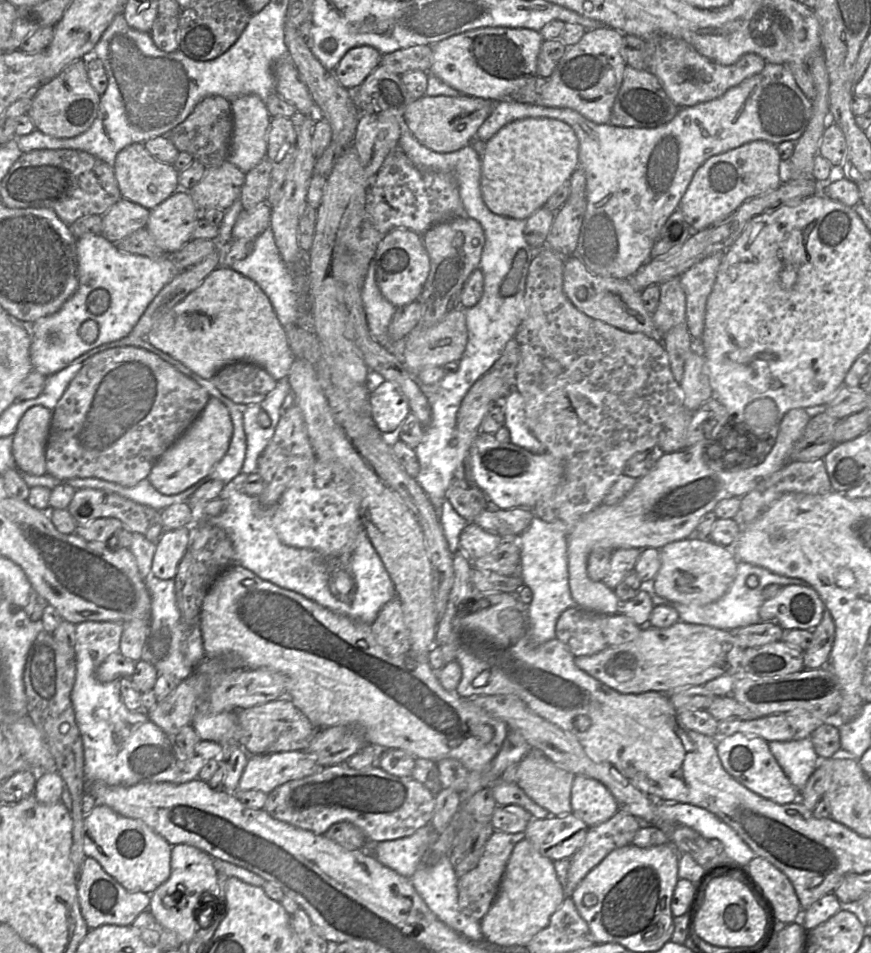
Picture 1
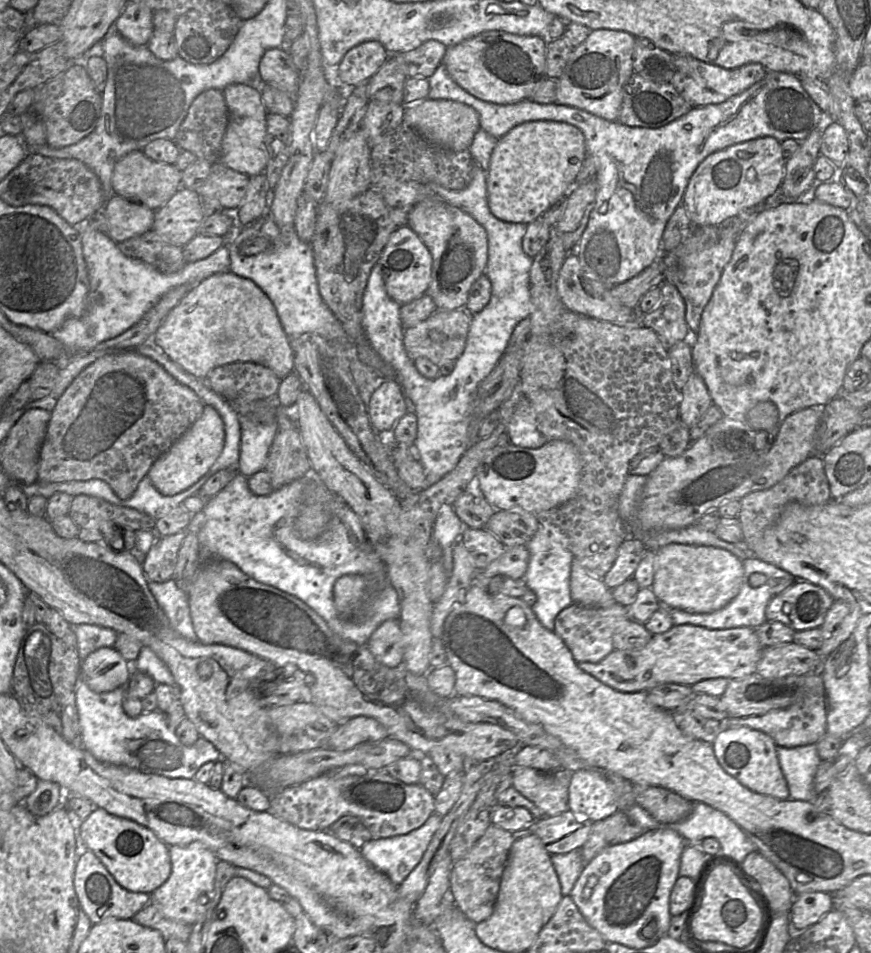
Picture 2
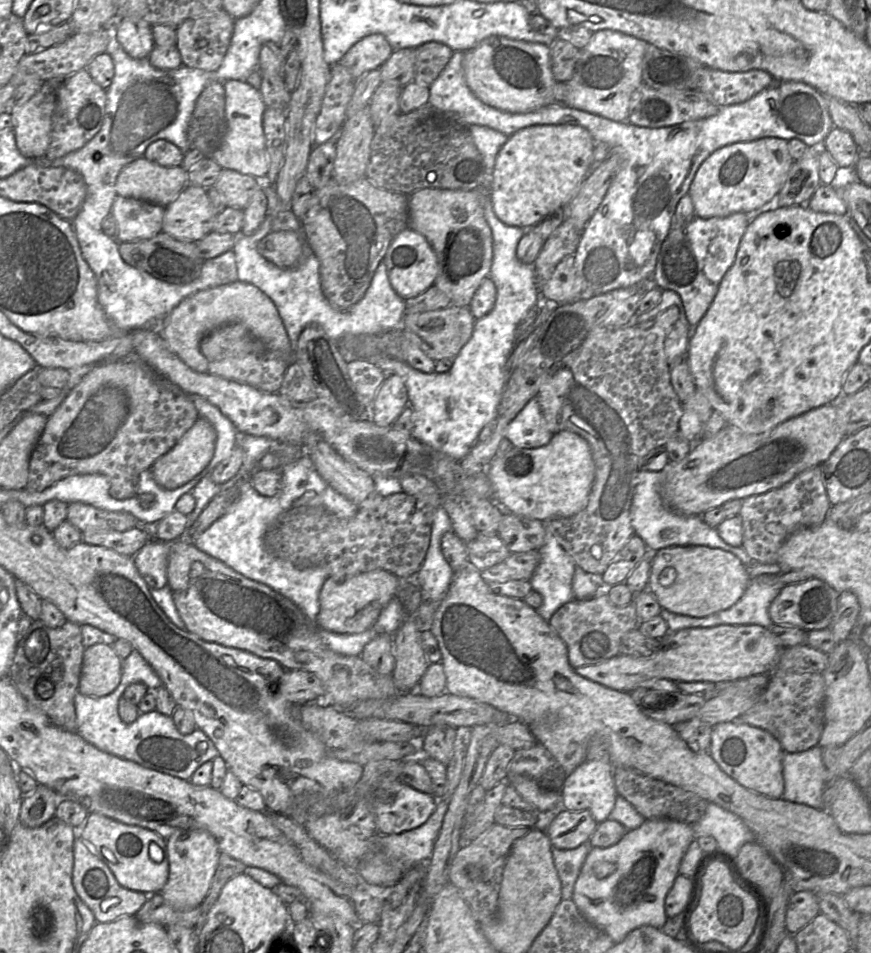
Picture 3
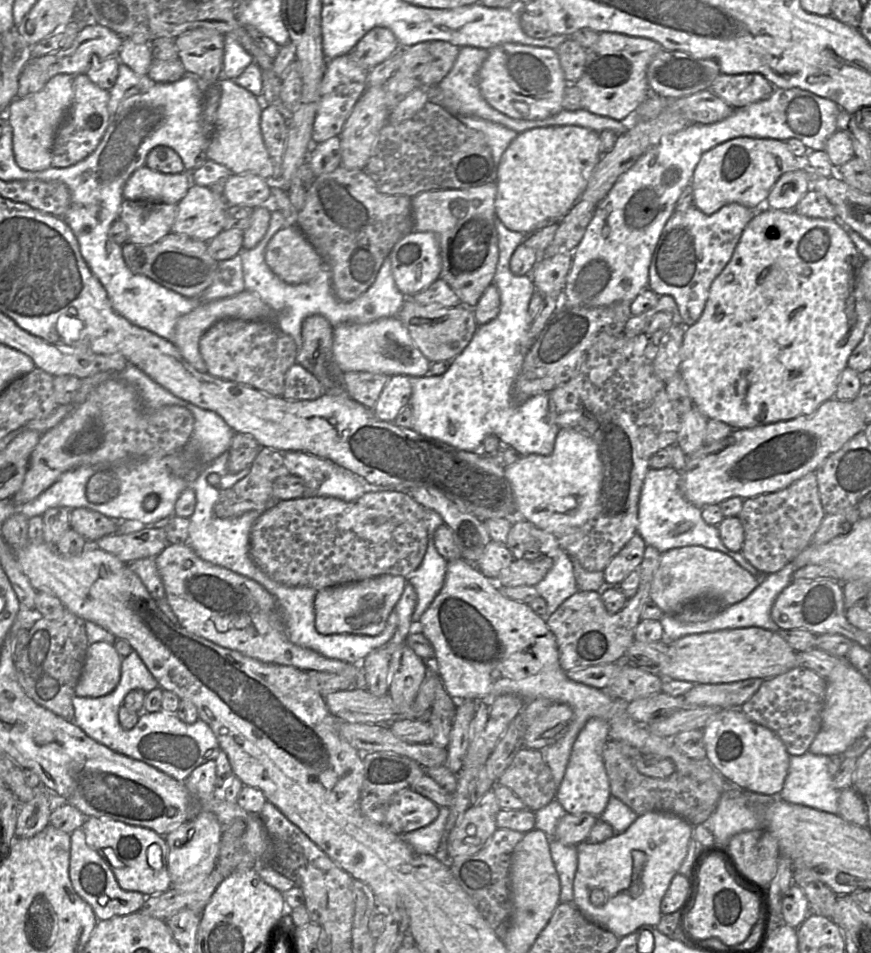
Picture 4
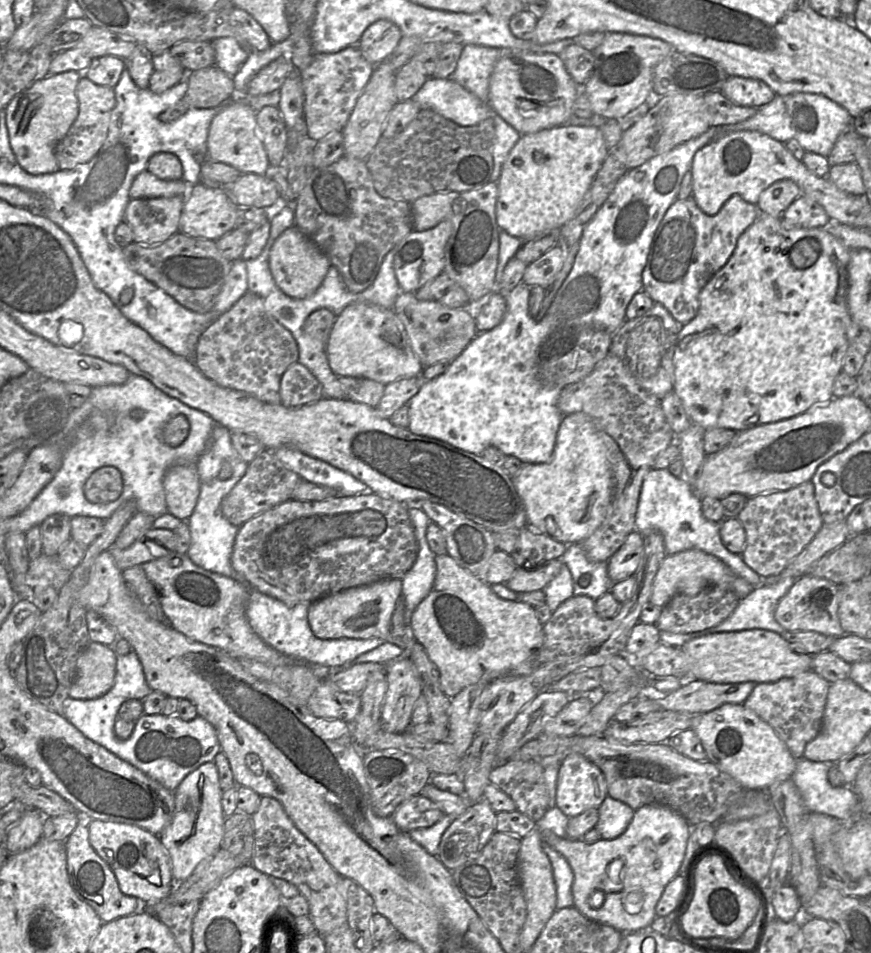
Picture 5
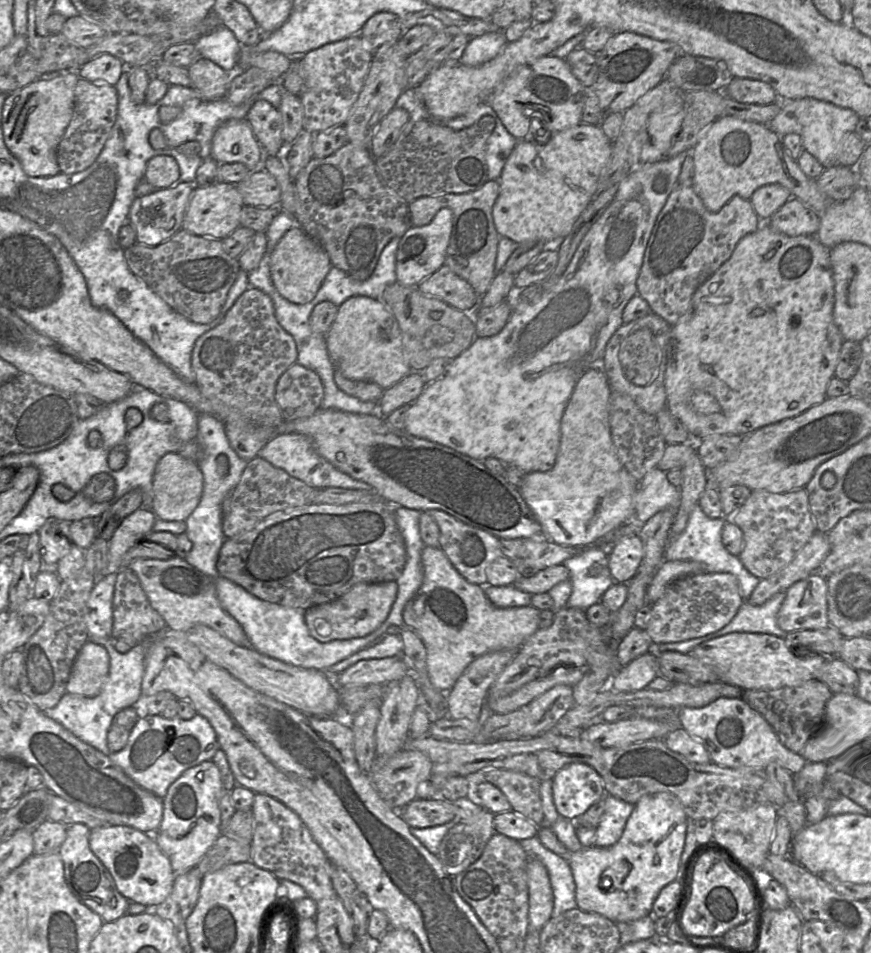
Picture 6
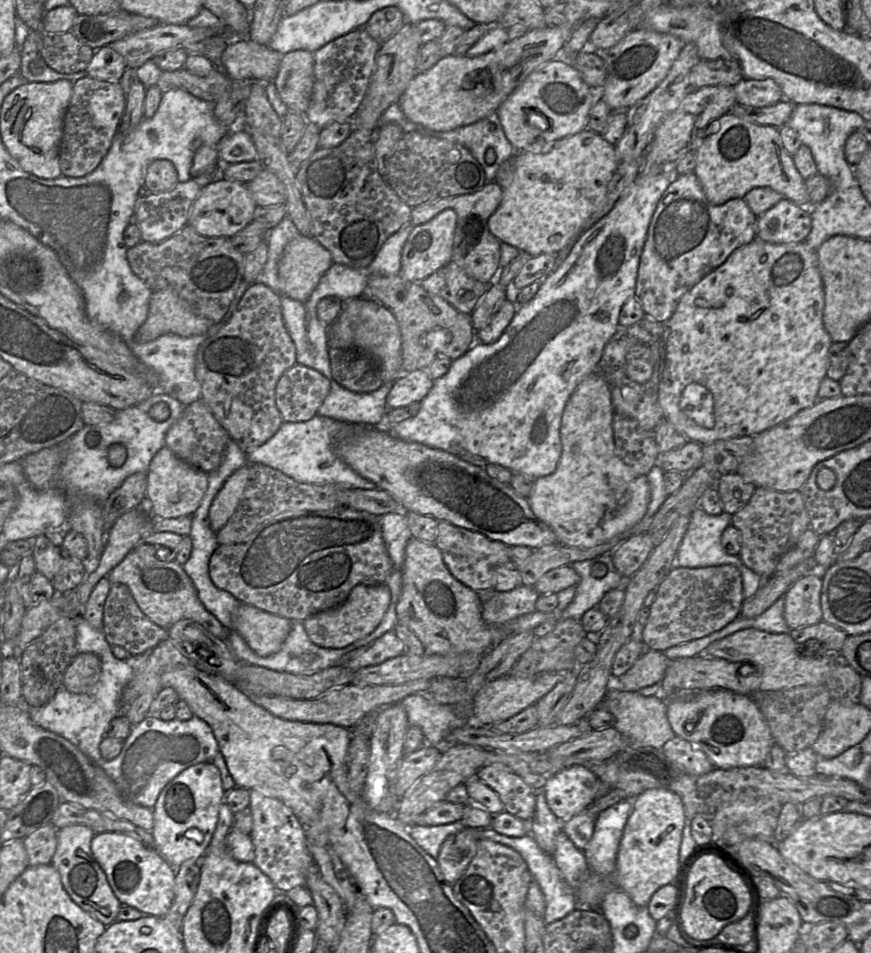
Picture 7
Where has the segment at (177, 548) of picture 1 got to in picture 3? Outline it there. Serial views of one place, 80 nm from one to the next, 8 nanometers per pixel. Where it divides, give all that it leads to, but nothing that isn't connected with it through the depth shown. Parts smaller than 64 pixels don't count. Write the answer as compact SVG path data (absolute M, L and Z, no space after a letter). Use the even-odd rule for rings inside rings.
M150 540L135 556L134 564L149 589L167 585L167 564L171 543Z

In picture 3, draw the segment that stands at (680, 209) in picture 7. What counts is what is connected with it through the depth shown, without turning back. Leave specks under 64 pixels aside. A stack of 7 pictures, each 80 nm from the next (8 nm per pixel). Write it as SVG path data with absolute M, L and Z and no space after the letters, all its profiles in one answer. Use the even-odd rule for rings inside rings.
M741 212L708 219L694 216L683 226L671 228L663 241L652 275L654 286L679 295L692 328L699 324L710 307L723 276L735 260L749 223L746 214Z

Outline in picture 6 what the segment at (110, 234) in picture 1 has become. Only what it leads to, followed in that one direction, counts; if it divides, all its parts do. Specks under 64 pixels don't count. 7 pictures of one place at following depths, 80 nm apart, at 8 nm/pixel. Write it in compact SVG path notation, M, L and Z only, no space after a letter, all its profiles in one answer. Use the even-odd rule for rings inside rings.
M180 181L170 188L155 190L148 195L136 197L128 215L128 222L136 232L136 242L157 246L182 229L185 211L194 188L195 184Z

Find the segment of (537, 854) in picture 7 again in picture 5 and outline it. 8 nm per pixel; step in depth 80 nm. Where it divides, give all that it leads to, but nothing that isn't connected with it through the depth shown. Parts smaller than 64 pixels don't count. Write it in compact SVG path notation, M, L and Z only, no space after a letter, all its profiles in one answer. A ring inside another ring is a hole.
M543 842L543 850L550 859L556 885L556 909L574 906L572 885L574 873L568 861L559 852Z

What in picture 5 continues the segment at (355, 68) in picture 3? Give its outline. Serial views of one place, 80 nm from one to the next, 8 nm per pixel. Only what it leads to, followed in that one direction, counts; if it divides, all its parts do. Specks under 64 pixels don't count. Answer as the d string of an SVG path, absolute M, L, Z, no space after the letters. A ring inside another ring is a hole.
M377 20L366 28L356 45L372 65L385 61L402 38L399 27L389 20Z

